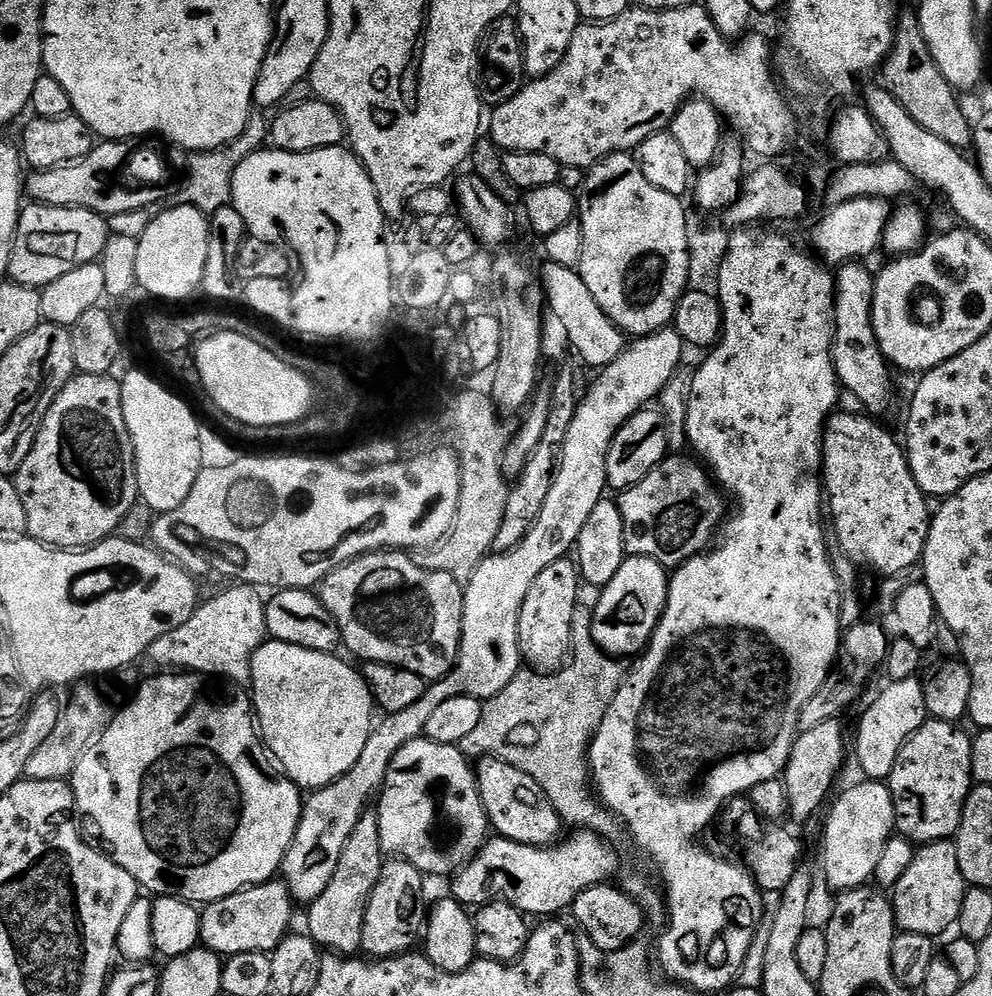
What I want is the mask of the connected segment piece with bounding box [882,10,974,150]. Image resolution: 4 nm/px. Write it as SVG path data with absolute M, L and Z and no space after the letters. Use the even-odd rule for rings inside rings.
M901 11L896 40L882 65L883 72L883 88L894 98L898 98L898 102L902 102L903 108L910 114L910 118L914 118L914 122L918 122L918 126L930 130L930 134L938 134L938 138L950 142L950 146L955 148L968 150L973 147L973 121L968 121L968 116L960 105L961 97L957 89L952 88L950 82L946 82L942 70L938 70L938 62L934 62L934 54L930 54L926 38L922 38L920 17L915 11Z

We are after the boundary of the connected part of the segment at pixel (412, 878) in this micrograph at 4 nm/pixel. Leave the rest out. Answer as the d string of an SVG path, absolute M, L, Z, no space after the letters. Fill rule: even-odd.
M392 858L385 863L382 874L378 878L378 886L374 886L374 894L370 894L370 902L366 910L366 922L362 930L360 947L368 958L387 958L403 956L417 943L418 937L426 927L426 904L424 908L424 883L426 877L410 862Z

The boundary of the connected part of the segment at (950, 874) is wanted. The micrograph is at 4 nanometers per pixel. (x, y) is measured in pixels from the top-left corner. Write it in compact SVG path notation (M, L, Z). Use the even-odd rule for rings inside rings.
M946 839L923 845L917 851L914 862L910 862L910 870L902 874L890 892L897 929L939 938L951 924L953 927L959 921L965 891L964 875L958 866L955 843Z

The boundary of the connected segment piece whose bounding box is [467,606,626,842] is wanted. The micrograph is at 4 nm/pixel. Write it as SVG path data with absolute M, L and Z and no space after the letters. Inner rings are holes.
M578 606L574 610L574 626L572 627L572 651L570 659L565 663L564 667L558 672L549 672L541 674L535 670L521 670L515 678L510 682L510 686L506 686L506 690L502 690L498 695L490 697L483 701L484 709L482 710L482 722L478 722L478 730L474 730L474 734L470 734L467 743L477 748L477 753L485 756L497 756L499 760L510 762L510 766L515 766L518 770L522 770L526 774L530 774L530 778L534 778L534 782L538 782L538 786L542 786L542 790L546 790L546 798L550 798L550 802L558 810L561 821L565 825L569 824L569 829L572 830L587 830L595 832L597 836L604 837L609 842L616 842L616 839L621 835L625 835L626 829L620 819L615 816L608 807L600 803L599 799L594 795L593 785L590 783L590 769L588 767L588 748L592 744L593 738L596 737L596 732L602 726L606 714L610 710L610 706L614 702L614 698L618 694L621 686L624 684L626 668L623 668L621 661L615 656L609 656L608 653L602 651L596 645L596 639L592 637L592 608L586 606ZM540 742L540 750L532 750L532 744Z

